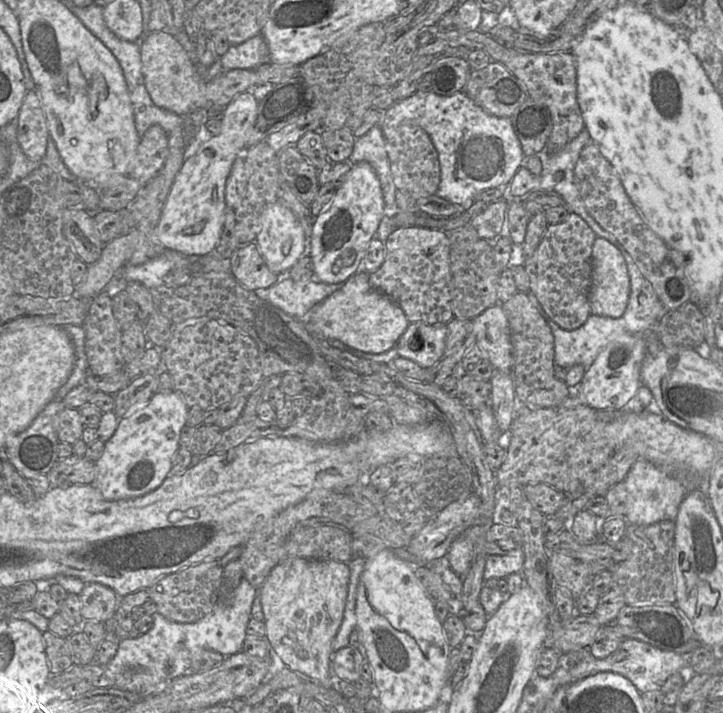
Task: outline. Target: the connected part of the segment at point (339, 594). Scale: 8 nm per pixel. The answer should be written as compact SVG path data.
M292 558L272 568L258 589L266 641L284 666L305 682L332 688L332 641L343 619L349 579L347 563Z

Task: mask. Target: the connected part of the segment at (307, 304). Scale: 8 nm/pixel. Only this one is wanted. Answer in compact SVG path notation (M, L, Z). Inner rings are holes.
M281 276L268 288L254 290L255 294L283 310L295 319L303 318L315 305L321 303L344 283L326 284L313 277L308 282L296 282Z

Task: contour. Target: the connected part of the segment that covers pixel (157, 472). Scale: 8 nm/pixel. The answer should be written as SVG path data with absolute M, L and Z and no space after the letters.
M154 393L150 400L132 415L118 422L114 435L105 443L101 457L94 463L95 487L106 502L119 502L135 499L156 490L168 477L172 458L179 448L179 438L186 423L188 406L180 394Z

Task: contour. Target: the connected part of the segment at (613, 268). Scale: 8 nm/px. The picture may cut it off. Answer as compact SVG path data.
M597 236L592 249L591 314L620 318L627 308L629 293L630 279L622 253Z

